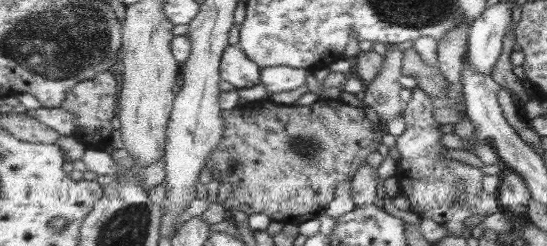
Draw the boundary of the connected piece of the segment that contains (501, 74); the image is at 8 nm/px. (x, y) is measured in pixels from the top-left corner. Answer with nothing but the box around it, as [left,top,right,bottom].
[492,29,530,104]

